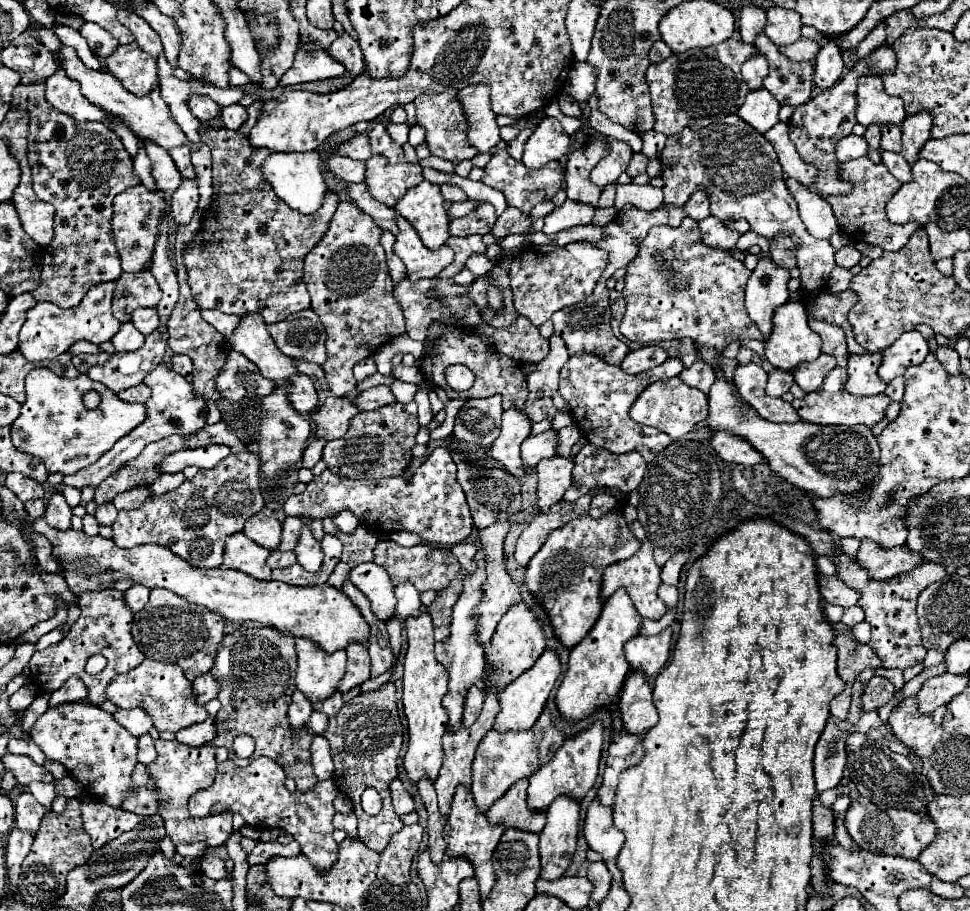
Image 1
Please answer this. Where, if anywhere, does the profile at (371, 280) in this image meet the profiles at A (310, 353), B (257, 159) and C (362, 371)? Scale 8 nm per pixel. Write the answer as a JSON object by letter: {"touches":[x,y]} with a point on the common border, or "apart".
{"A":{"touches":[324,331]},"B":{"touches":[310,250]},"C":{"touches":[356,364]}}

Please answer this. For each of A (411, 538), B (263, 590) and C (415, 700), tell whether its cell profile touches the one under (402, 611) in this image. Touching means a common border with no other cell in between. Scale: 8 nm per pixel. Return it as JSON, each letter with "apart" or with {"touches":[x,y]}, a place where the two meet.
{"A":"apart","B":"apart","C":{"touches":[414,616]}}

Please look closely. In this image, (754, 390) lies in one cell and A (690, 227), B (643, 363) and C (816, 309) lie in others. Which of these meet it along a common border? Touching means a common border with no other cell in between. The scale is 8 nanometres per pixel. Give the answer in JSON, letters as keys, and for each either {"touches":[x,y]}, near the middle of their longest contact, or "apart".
{"A":{"touches":[733,376]},"B":"apart","C":"apart"}

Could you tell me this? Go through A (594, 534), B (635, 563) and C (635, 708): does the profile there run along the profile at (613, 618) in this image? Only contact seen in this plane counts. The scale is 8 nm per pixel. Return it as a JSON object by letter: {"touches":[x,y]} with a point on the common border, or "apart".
{"A":{"touches":[590,626]},"B":{"touches":[630,599]},"C":{"touches":[621,688]}}

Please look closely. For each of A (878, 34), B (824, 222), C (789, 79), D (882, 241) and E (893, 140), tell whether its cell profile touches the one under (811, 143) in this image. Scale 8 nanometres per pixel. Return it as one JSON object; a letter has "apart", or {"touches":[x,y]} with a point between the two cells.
{"A":{"touches":[872,50]},"B":{"touches":[815,192]},"C":{"touches":[803,103]},"D":{"touches":[845,180]},"E":"apart"}

